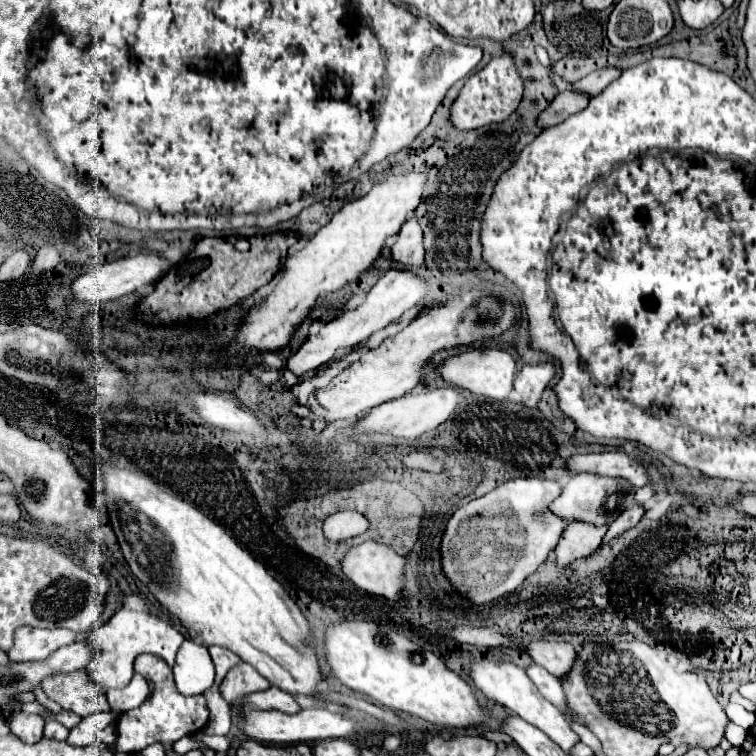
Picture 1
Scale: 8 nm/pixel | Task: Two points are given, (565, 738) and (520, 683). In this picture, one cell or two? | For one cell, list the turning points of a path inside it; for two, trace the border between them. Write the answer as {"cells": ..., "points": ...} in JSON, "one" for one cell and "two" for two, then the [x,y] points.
{"cells":"one","points":[[536,714]]}

